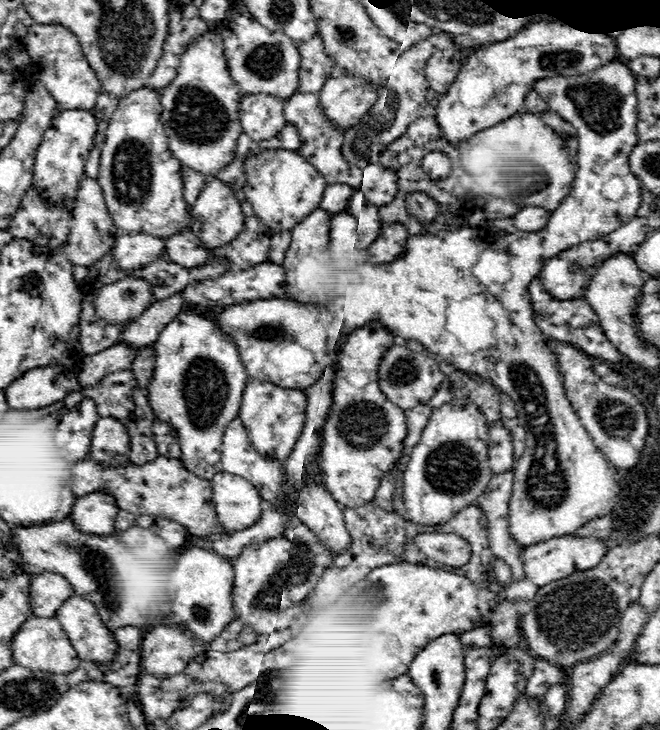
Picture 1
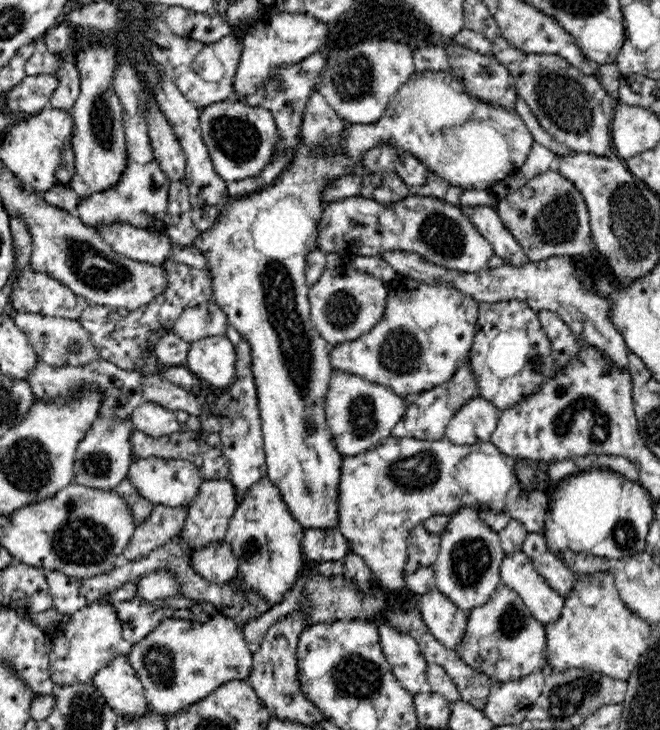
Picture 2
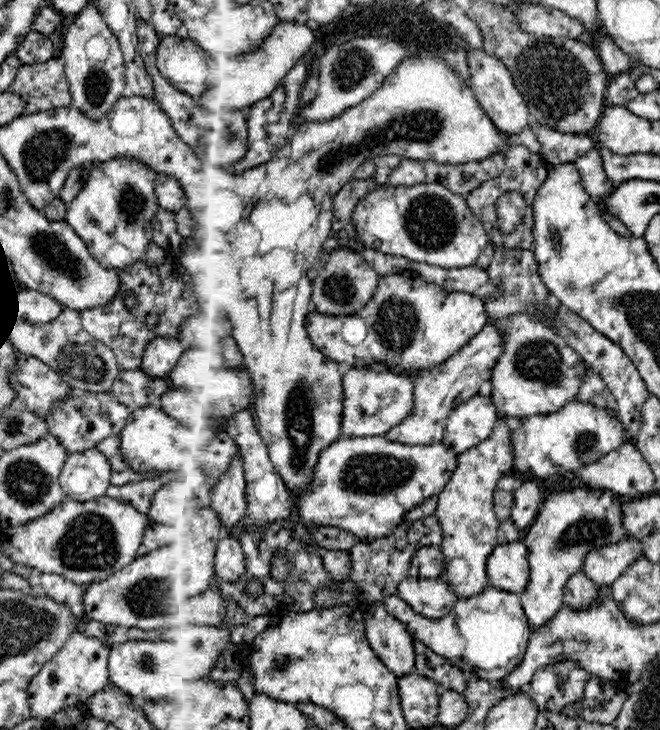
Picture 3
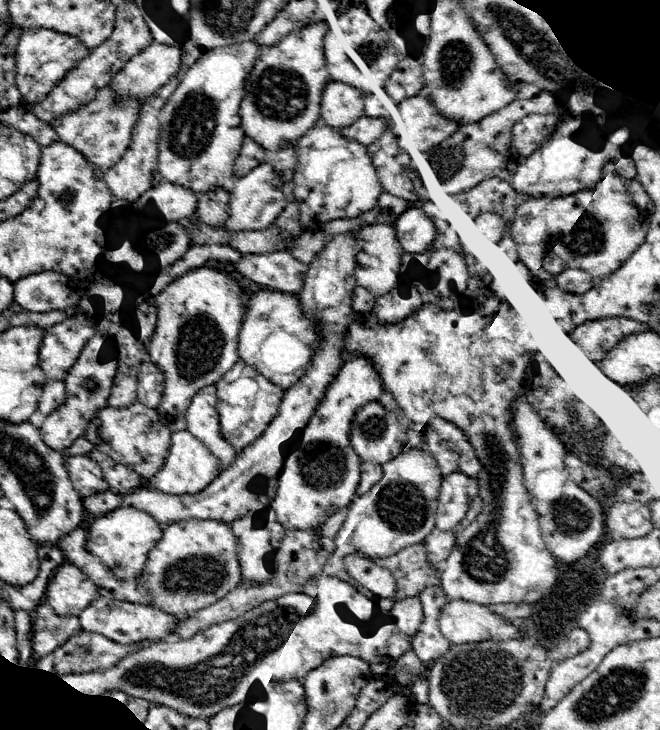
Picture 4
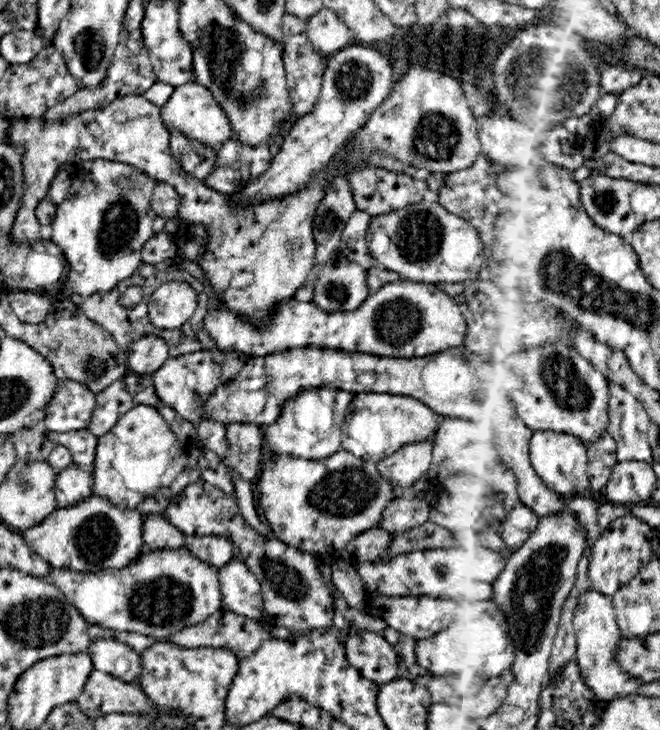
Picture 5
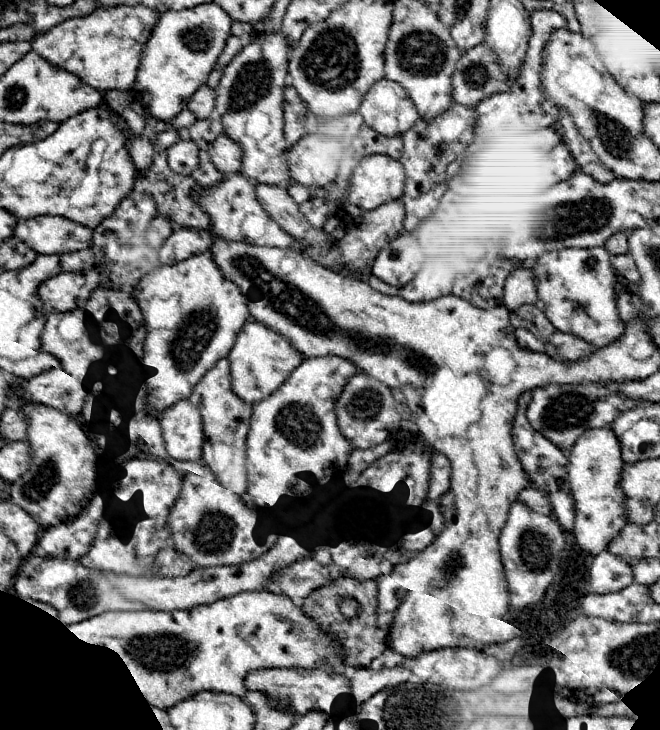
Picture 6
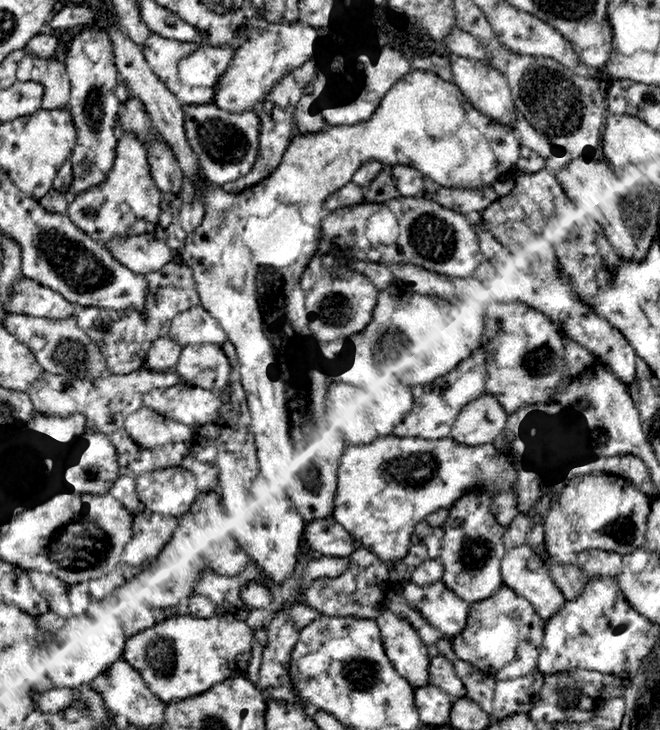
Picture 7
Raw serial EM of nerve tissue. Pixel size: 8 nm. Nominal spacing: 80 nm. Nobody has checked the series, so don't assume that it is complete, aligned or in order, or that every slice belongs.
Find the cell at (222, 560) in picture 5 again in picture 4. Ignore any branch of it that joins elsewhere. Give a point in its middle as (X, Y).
(212, 207)

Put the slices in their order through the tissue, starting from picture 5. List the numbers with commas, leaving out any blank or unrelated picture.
5, 4, 1, 3, 6, 7, 2

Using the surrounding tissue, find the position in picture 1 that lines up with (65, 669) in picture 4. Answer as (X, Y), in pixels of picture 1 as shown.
(183, 729)

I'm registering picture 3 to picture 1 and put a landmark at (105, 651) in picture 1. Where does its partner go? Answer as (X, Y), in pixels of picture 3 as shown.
(634, 534)

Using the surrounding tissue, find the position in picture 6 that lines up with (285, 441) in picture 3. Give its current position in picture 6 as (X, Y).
(281, 271)

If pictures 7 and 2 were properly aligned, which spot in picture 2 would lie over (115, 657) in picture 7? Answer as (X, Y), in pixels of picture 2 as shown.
(110, 662)

